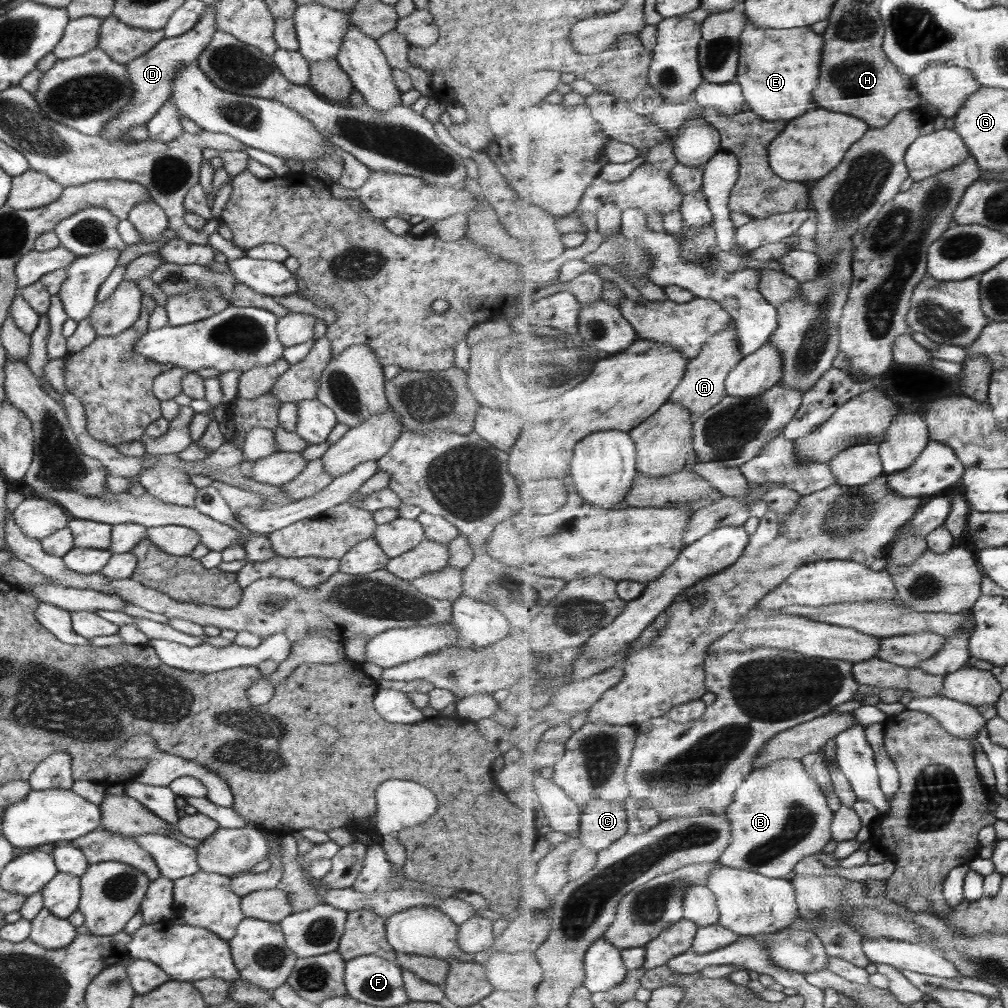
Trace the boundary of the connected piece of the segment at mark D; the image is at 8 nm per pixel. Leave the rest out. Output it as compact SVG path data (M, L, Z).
M208 5L199 16L199 21L188 32L177 37L165 36L159 44L126 64L128 76L134 89L133 99L118 117L101 128L99 134L102 138L112 142L120 140L122 134L126 133L130 127L146 125L158 112L158 109L170 100L177 70L197 61L204 48L212 40L212 35L217 31L215 5Z

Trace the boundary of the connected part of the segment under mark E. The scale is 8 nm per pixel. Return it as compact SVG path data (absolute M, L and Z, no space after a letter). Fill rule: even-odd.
M749 22L742 41L739 76L735 80L743 86L751 110L770 121L788 122L810 112L810 106L814 106L814 90L820 84L822 52L827 46L824 36L812 28L764 30Z

